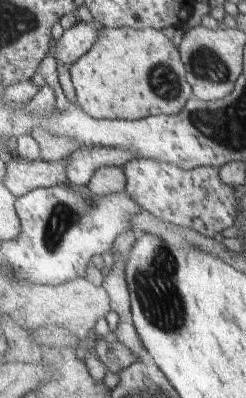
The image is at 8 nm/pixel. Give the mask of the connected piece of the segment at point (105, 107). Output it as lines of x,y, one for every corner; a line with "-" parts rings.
101,28
96,44
70,67
78,104
97,119
145,119
177,115
195,92
187,78
180,46
155,28

